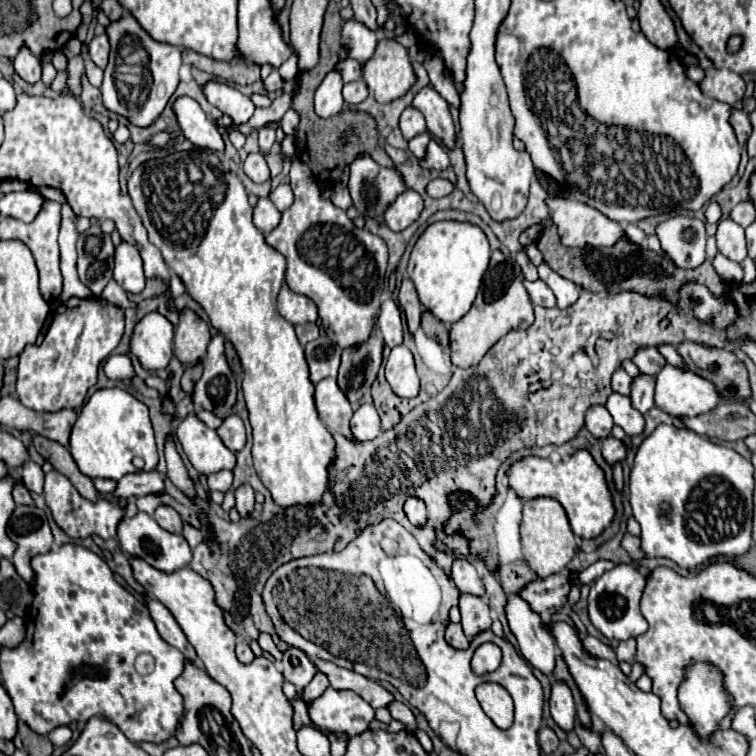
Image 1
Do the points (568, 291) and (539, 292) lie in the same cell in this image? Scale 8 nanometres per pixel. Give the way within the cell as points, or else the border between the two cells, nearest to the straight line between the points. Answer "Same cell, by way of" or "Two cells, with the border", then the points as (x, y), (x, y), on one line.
Two cells, with the border (539, 279), (545, 282), (546, 286), (556, 295), (557, 307)

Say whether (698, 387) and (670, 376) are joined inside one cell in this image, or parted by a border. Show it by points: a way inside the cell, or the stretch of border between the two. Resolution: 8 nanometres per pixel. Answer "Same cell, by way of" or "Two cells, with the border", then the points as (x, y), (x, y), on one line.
Same cell, by way of (685, 379)

